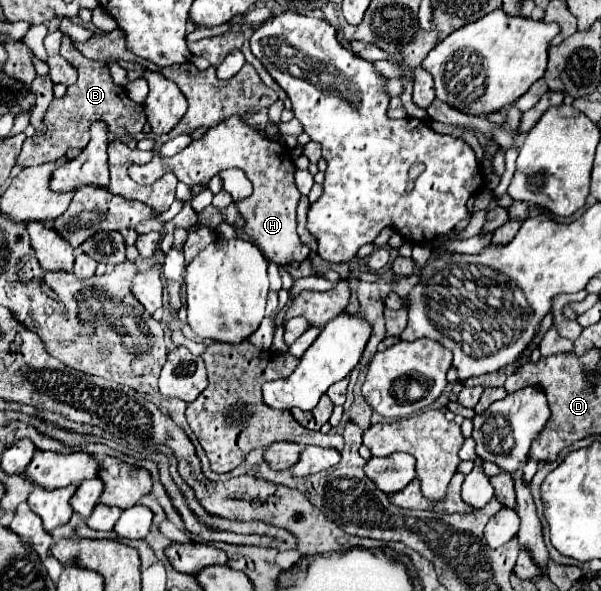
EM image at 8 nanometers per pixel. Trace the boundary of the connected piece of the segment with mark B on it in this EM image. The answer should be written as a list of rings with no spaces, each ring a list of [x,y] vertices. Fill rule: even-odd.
[[[68,36],[62,38],[60,56],[64,56],[72,66],[78,66],[78,82],[68,88],[64,98],[52,100],[52,104],[46,112],[46,118],[44,118],[46,136],[32,136],[24,142],[22,152],[16,160],[16,164],[20,164],[20,166],[54,162],[54,160],[66,156],[66,152],[70,148],[82,150],[90,142],[90,126],[98,120],[104,122],[108,132],[112,132],[118,140],[134,138],[146,124],[146,114],[144,114],[142,104],[132,102],[128,98],[126,90],[114,84],[108,66],[82,58],[82,54],[78,54],[78,50],[74,50],[74,46],[70,44]]]

